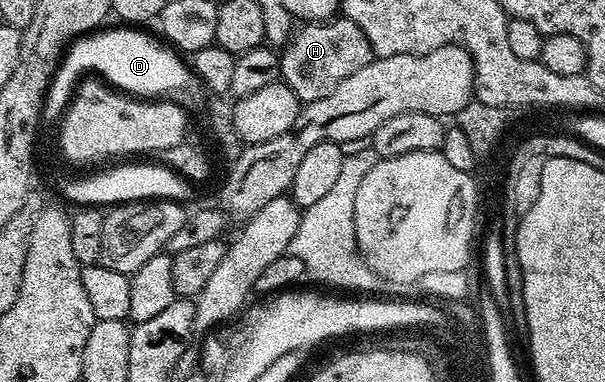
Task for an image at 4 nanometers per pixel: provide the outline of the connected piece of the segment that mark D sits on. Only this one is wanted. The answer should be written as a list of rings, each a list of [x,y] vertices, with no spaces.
[[[120,28],[124,29],[96,31],[73,42],[48,86],[42,114],[45,122],[57,122],[64,115],[79,81],[86,75],[85,71],[98,71],[101,74],[98,75],[111,86],[136,97],[164,97],[187,89],[188,81],[183,77],[184,71],[174,49],[140,32],[143,30]]]

